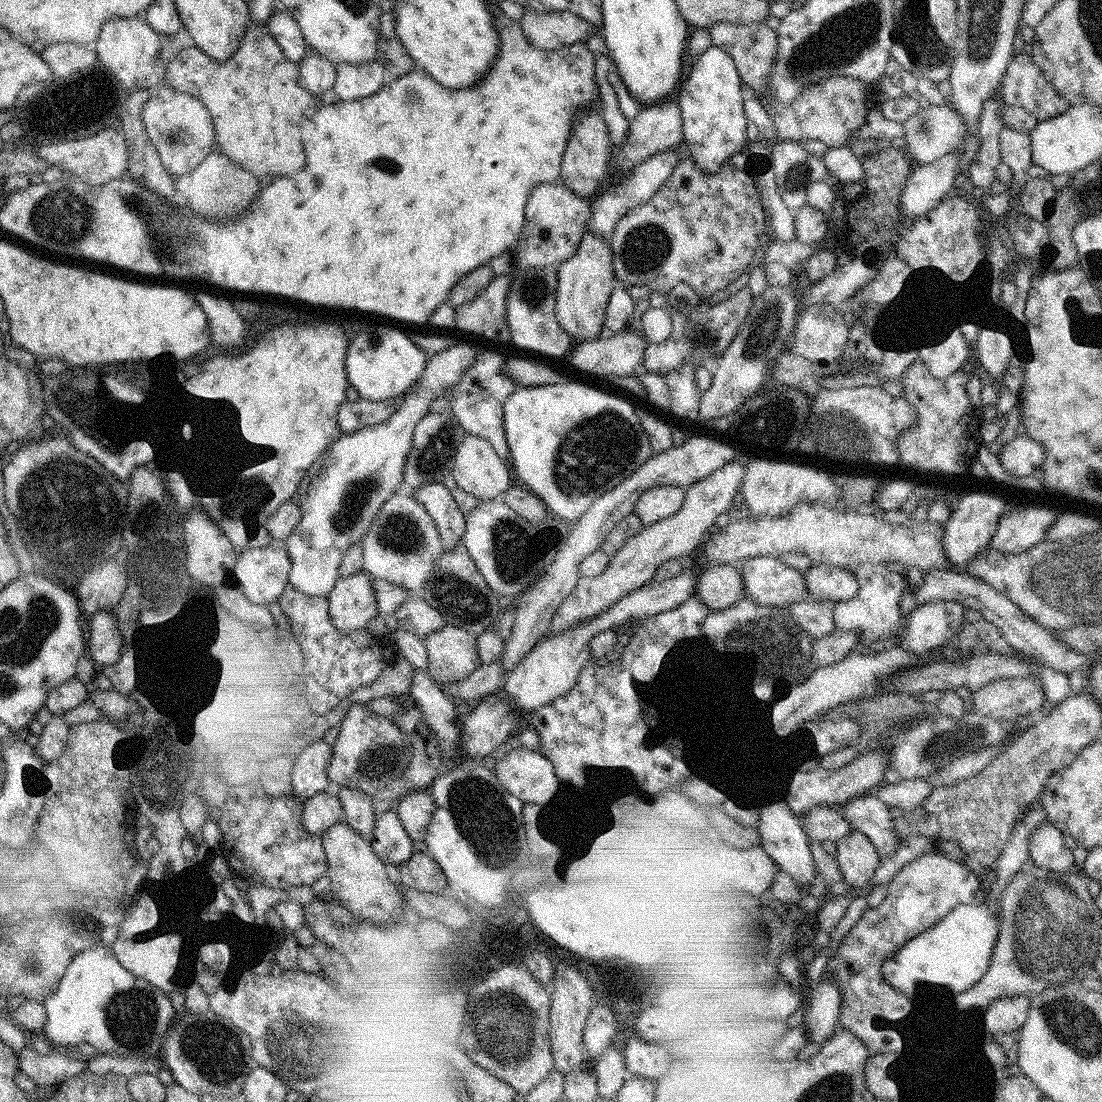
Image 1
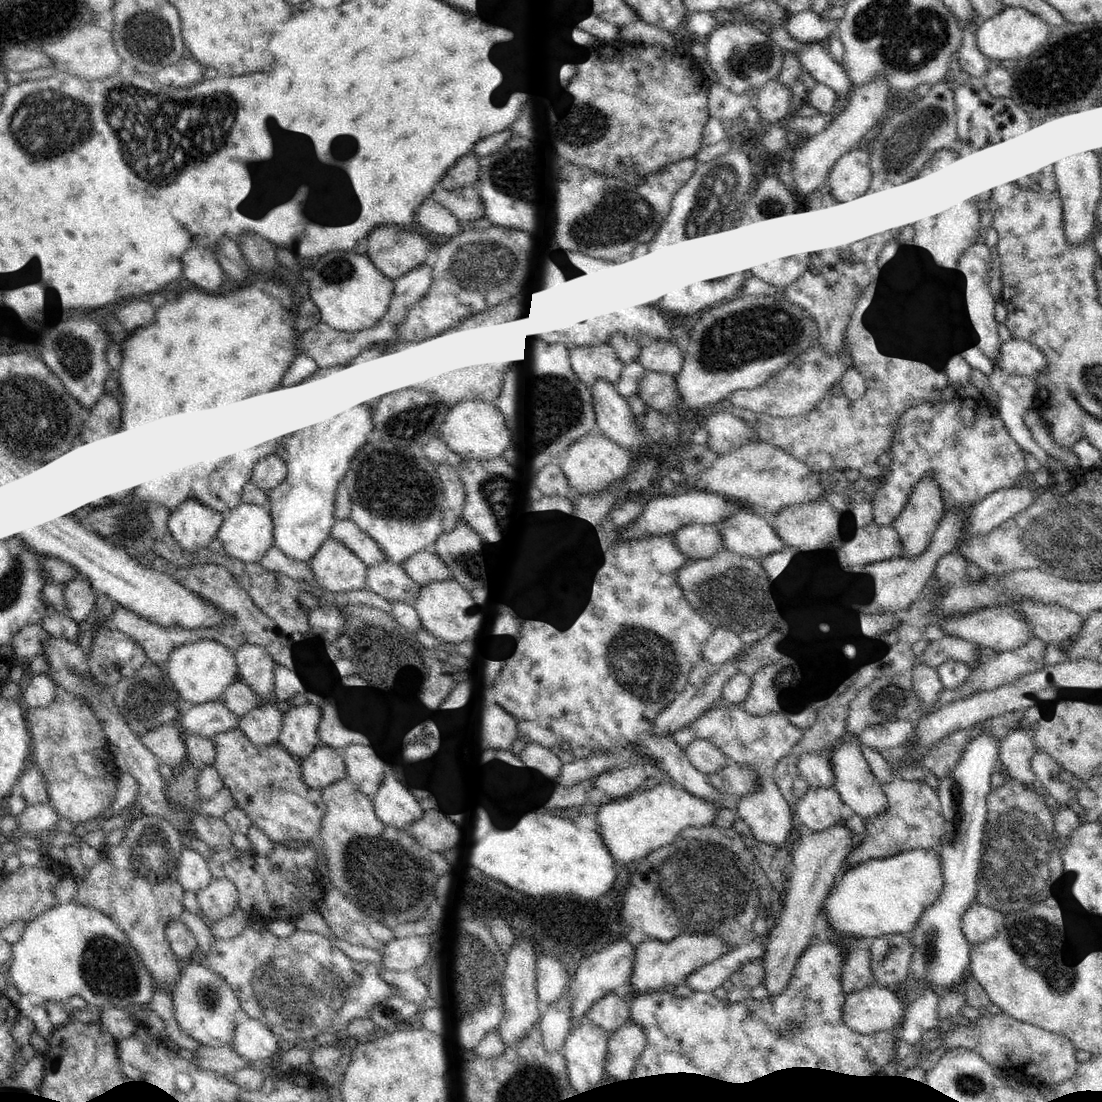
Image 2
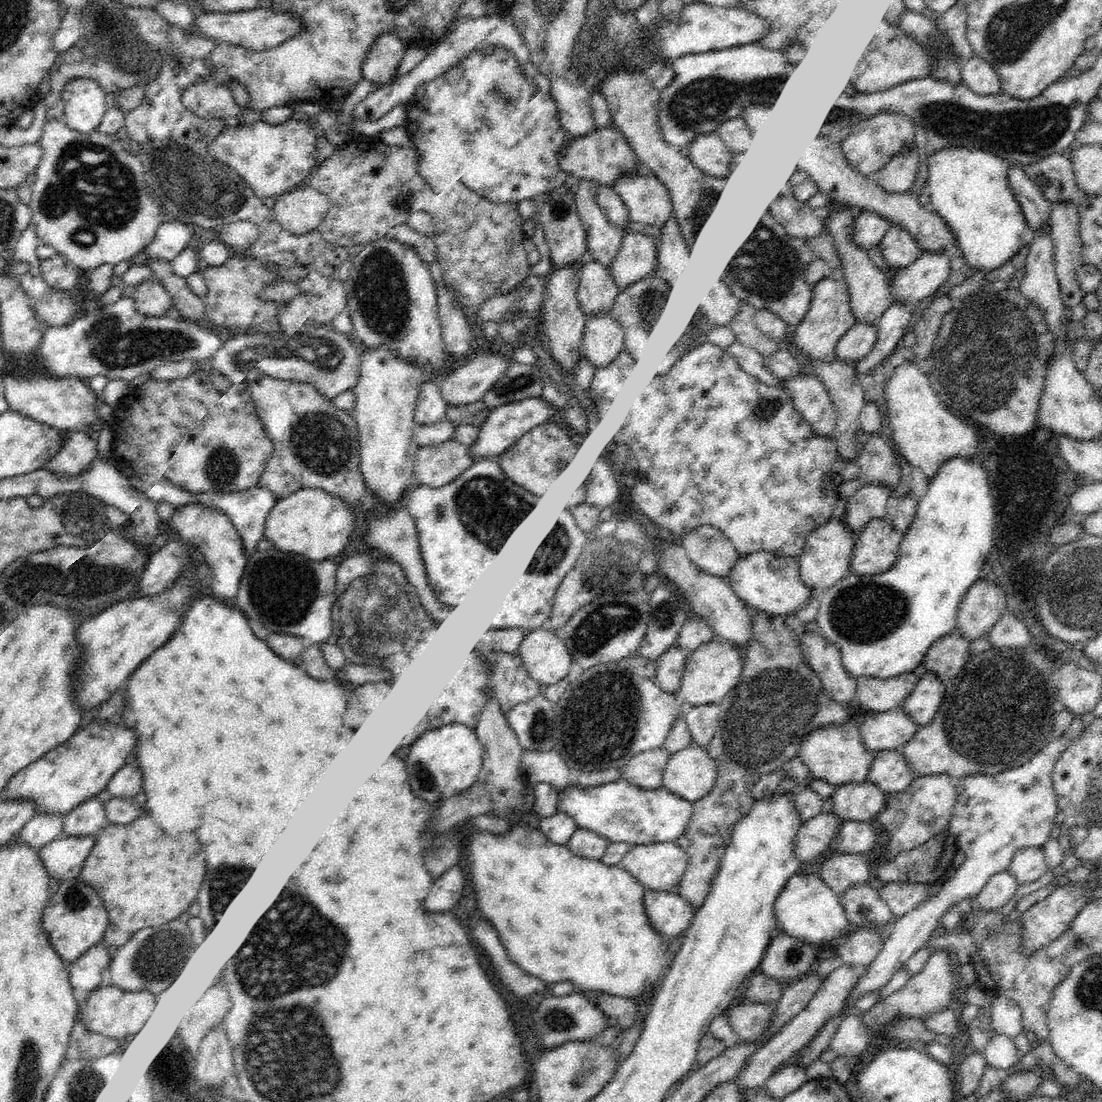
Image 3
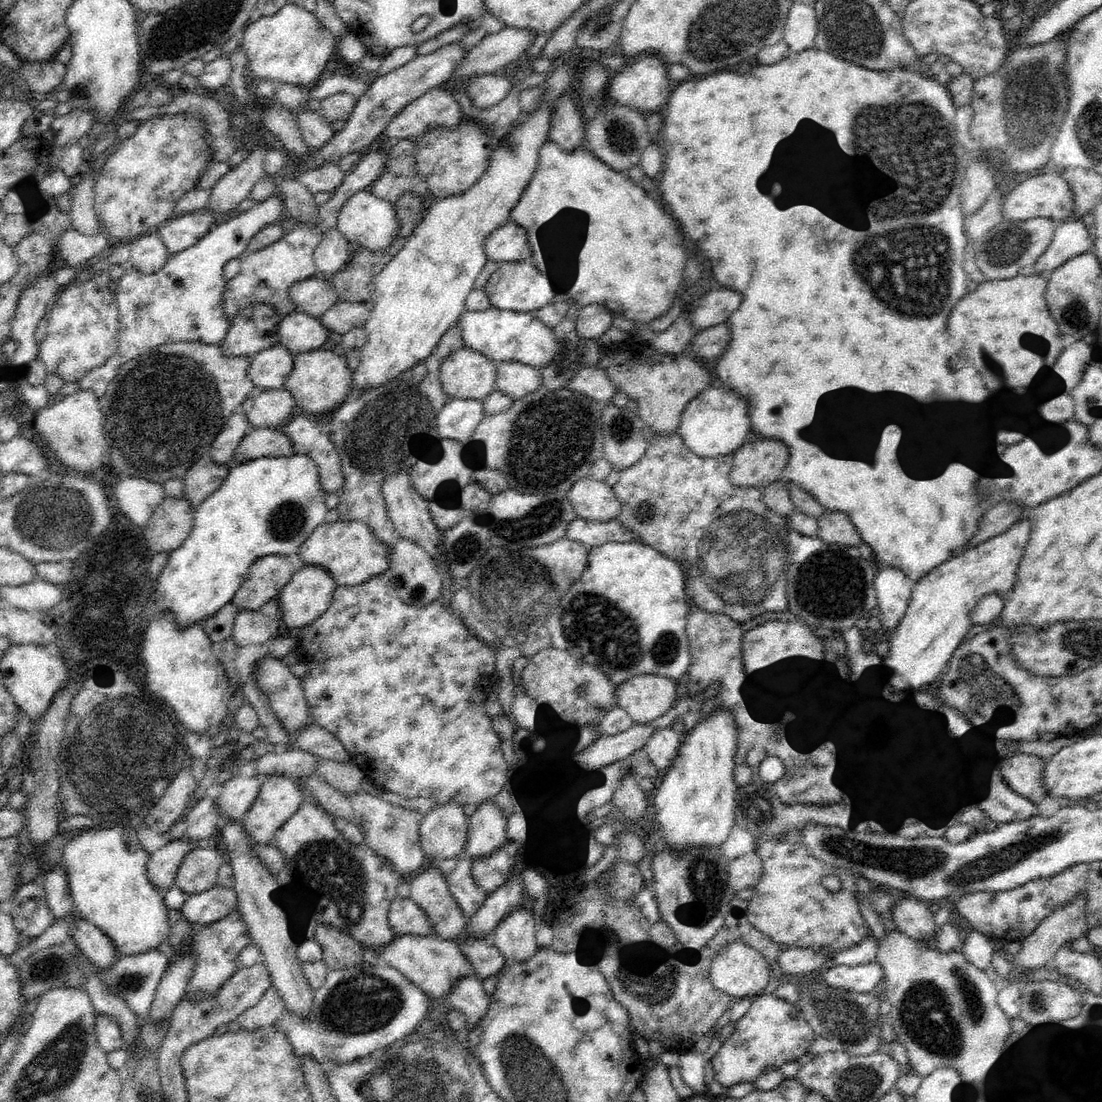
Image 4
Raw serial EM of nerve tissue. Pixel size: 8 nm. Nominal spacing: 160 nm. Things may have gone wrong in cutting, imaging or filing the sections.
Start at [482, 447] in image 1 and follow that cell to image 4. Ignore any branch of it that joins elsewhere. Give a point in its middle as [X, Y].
[593, 501]

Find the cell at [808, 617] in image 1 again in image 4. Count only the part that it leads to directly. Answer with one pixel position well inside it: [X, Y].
[429, 890]

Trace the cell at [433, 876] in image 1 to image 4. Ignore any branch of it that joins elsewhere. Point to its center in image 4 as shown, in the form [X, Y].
[205, 477]

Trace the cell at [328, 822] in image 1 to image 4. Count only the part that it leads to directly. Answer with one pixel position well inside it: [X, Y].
[268, 368]

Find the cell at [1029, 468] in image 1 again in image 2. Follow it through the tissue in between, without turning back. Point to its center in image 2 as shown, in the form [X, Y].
[1018, 358]

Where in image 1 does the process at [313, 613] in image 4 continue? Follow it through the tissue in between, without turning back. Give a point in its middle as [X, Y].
[530, 776]

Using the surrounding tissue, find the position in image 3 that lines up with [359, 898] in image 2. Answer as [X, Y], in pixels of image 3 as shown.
[1015, 737]

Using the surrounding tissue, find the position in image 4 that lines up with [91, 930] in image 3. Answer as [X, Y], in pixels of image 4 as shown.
[1069, 282]

